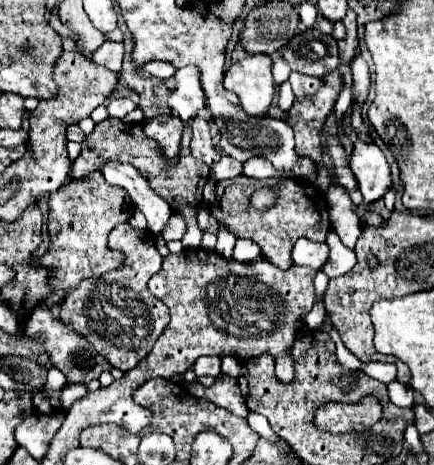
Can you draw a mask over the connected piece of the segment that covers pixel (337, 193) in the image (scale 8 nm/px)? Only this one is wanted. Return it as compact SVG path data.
M333 182L329 188L325 188L325 198L329 204L329 216L333 222L333 230L339 234L345 246L353 248L361 234L361 222L355 210L351 208L353 202L349 198L349 192L341 184Z

